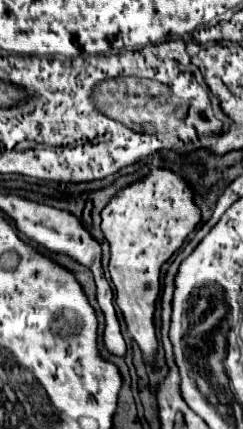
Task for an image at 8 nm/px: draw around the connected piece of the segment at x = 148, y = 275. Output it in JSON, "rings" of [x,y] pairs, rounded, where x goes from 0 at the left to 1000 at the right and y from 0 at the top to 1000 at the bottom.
{"rings":[[[617,389],[601,413],[494,441],[420,487],[420,538],[453,566],[444,632],[477,674],[477,706],[543,790],[584,814],[593,846],[634,860],[650,818],[634,725],[658,688],[658,632],[831,515],[794,459],[798,436],[741,403],[700,389]]]}

